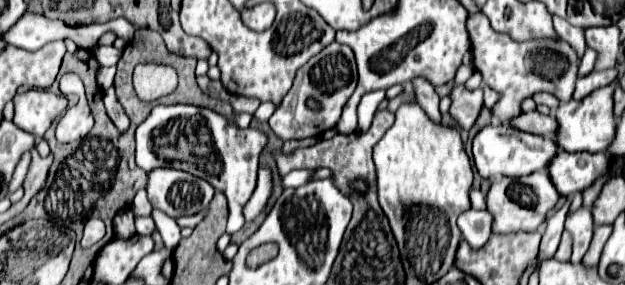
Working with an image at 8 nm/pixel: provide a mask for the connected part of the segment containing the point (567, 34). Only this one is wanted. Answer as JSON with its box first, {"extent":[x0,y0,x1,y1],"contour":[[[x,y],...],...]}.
{"extent":[554,16,586,58],"contour":[[[554,16],[554,28],[558,30],[558,36],[576,50],[578,58],[582,58],[582,54],[584,54],[584,50],[586,50],[584,30],[582,30],[582,28],[576,28],[576,26],[572,26],[572,24],[568,24],[566,20],[556,18],[556,16]]]}

